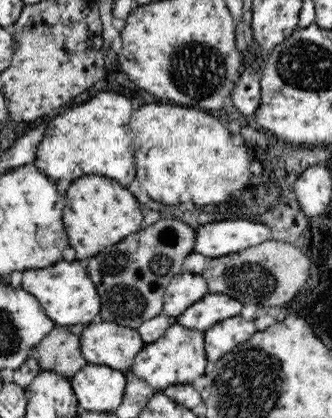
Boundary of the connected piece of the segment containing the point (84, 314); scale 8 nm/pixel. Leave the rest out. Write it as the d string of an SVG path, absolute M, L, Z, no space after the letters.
M57 262L45 270L25 270L23 288L33 294L51 320L65 326L88 325L100 314L101 301L87 268L81 262Z

